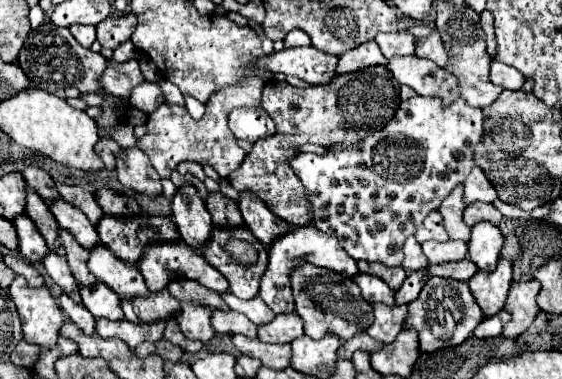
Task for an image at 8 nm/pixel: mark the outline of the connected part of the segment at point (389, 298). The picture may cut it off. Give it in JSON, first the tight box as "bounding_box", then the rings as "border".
{"bounding_box":[352,272,394,306],"border":[[[360,272],[360,274],[356,274],[352,280],[360,286],[360,290],[362,290],[366,302],[370,302],[370,304],[382,302],[382,304],[388,304],[388,306],[394,304],[394,292],[392,292],[392,290],[386,286],[386,282],[382,282],[378,276]]]}

